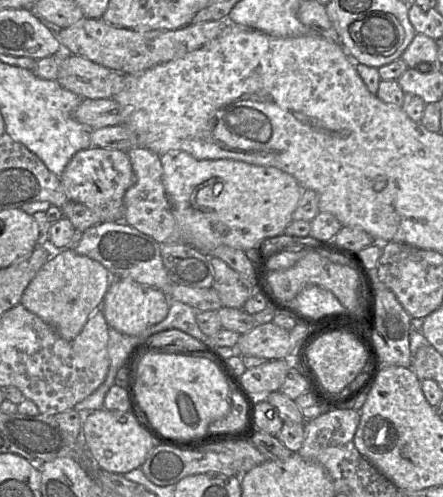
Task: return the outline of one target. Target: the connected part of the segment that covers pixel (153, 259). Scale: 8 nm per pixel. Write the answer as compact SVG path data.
M103 221L91 226L83 232L74 251L100 262L113 278L131 279L160 290L166 290L171 285L162 261L160 243L124 221Z

